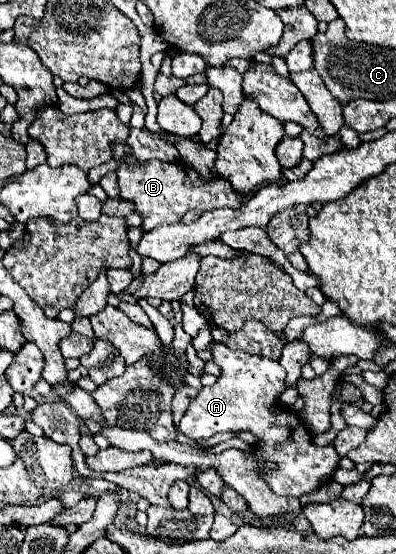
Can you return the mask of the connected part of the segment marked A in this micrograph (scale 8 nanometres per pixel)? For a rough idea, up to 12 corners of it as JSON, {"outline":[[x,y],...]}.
{"outline":[[213,344],[223,374],[179,424],[249,430],[279,496],[311,494],[339,466],[277,404],[279,362]]}

